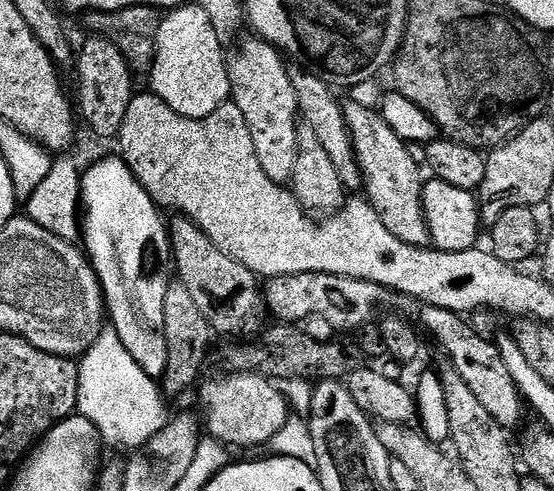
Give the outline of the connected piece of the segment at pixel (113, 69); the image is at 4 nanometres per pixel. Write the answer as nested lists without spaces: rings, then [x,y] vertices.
[[[87,37],[83,43],[83,48],[78,48],[77,63],[79,59],[79,103],[77,99],[77,107],[81,112],[81,119],[91,126],[91,131],[95,135],[100,135],[103,139],[114,140],[118,136],[121,125],[125,121],[125,112],[129,110],[129,101],[133,98],[133,90],[131,91],[131,83],[133,84],[133,76],[127,67],[125,57],[121,57],[121,53],[117,49],[117,45],[113,45],[108,39],[100,39],[98,37]]]

